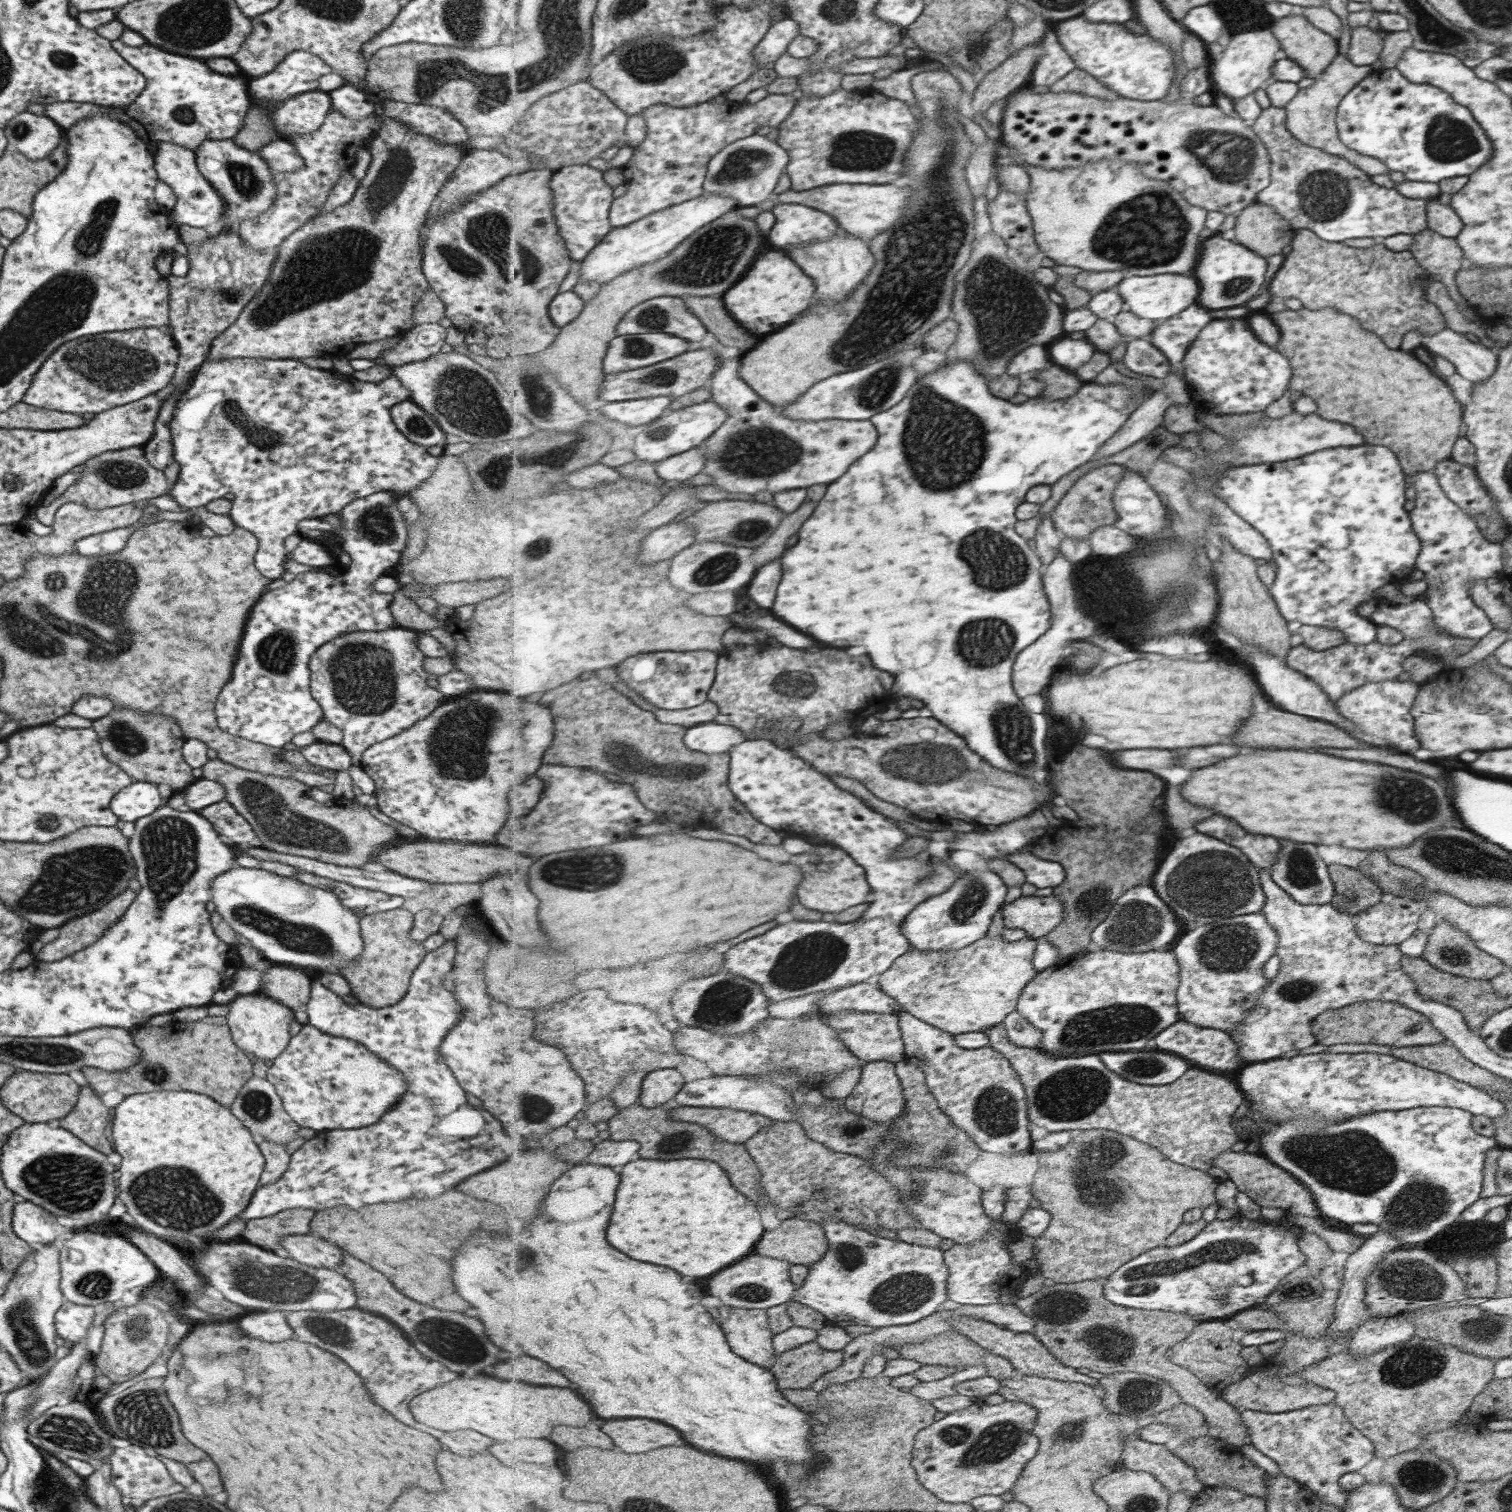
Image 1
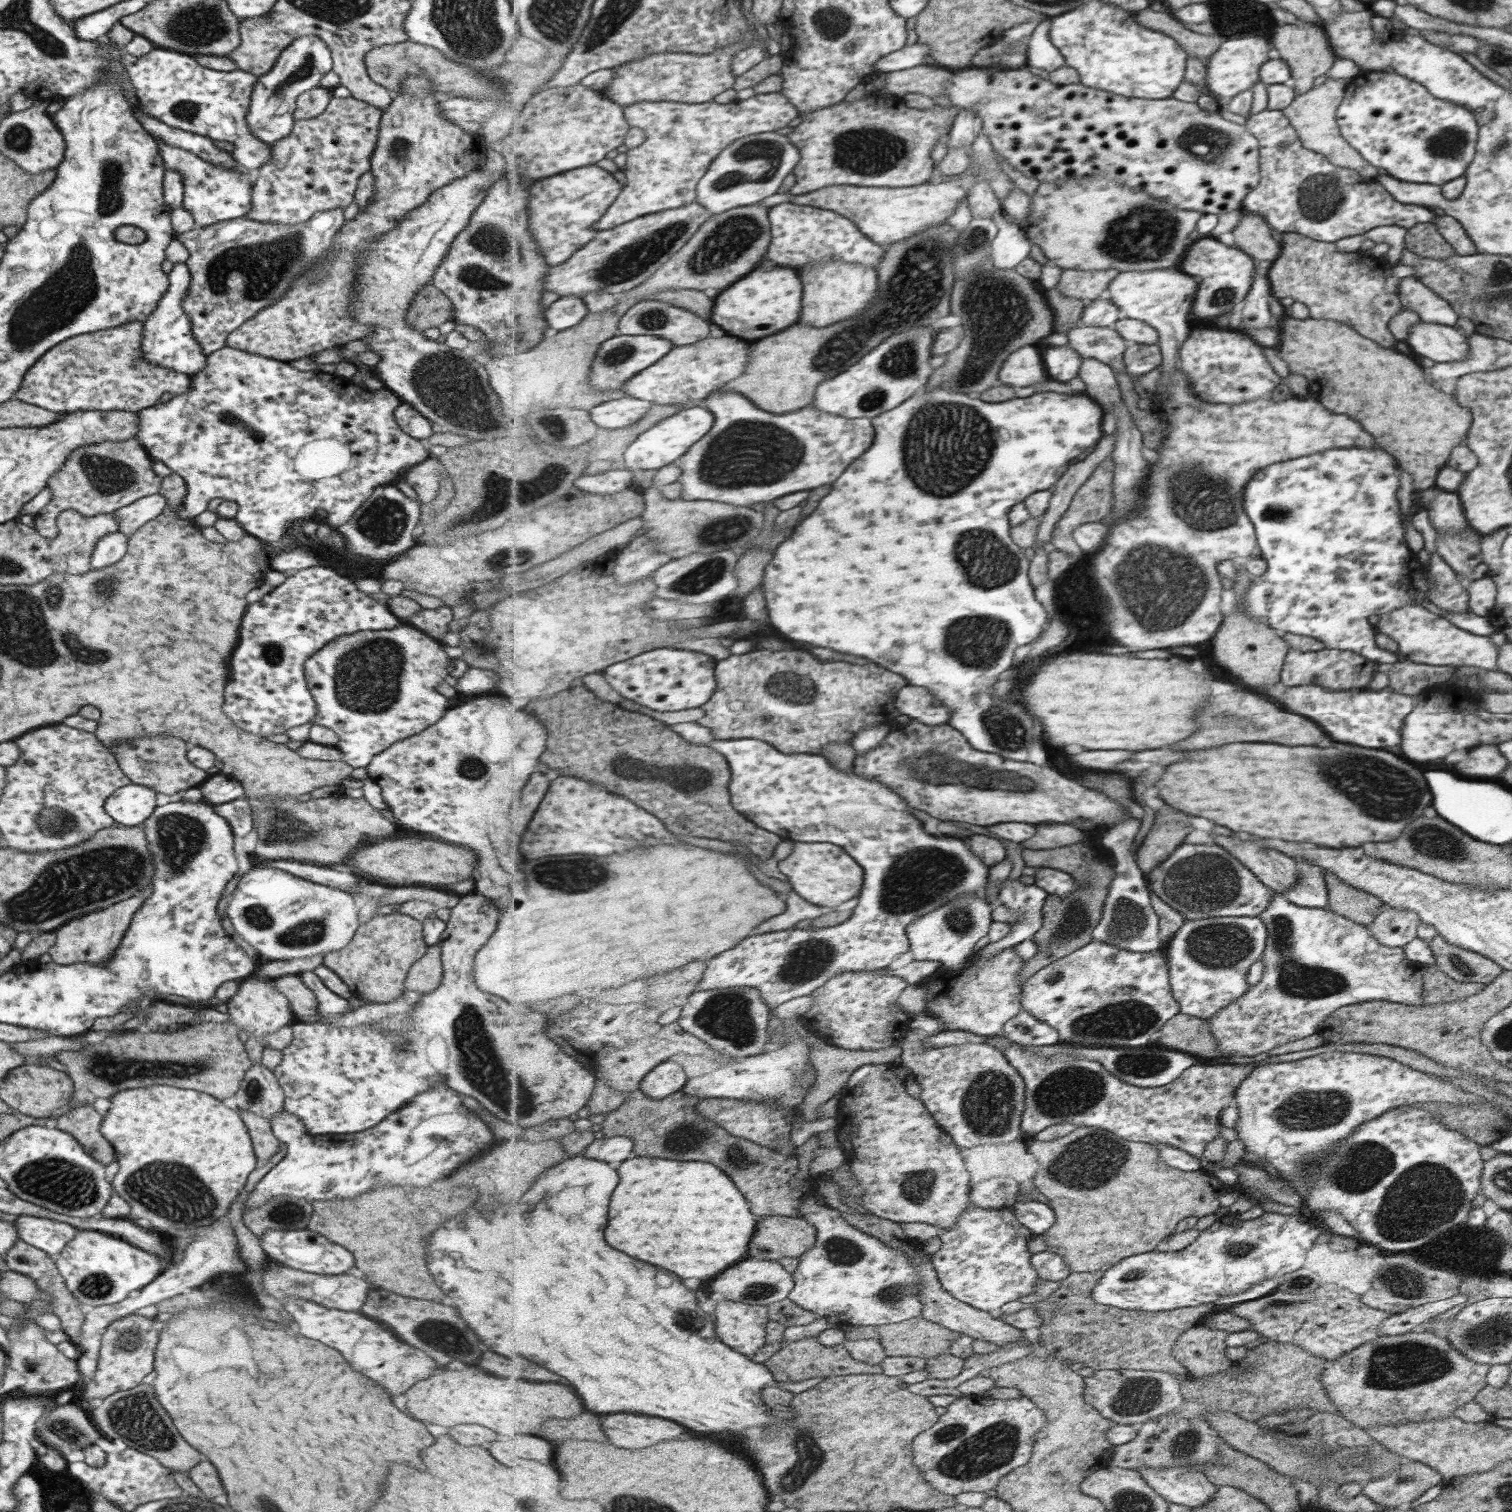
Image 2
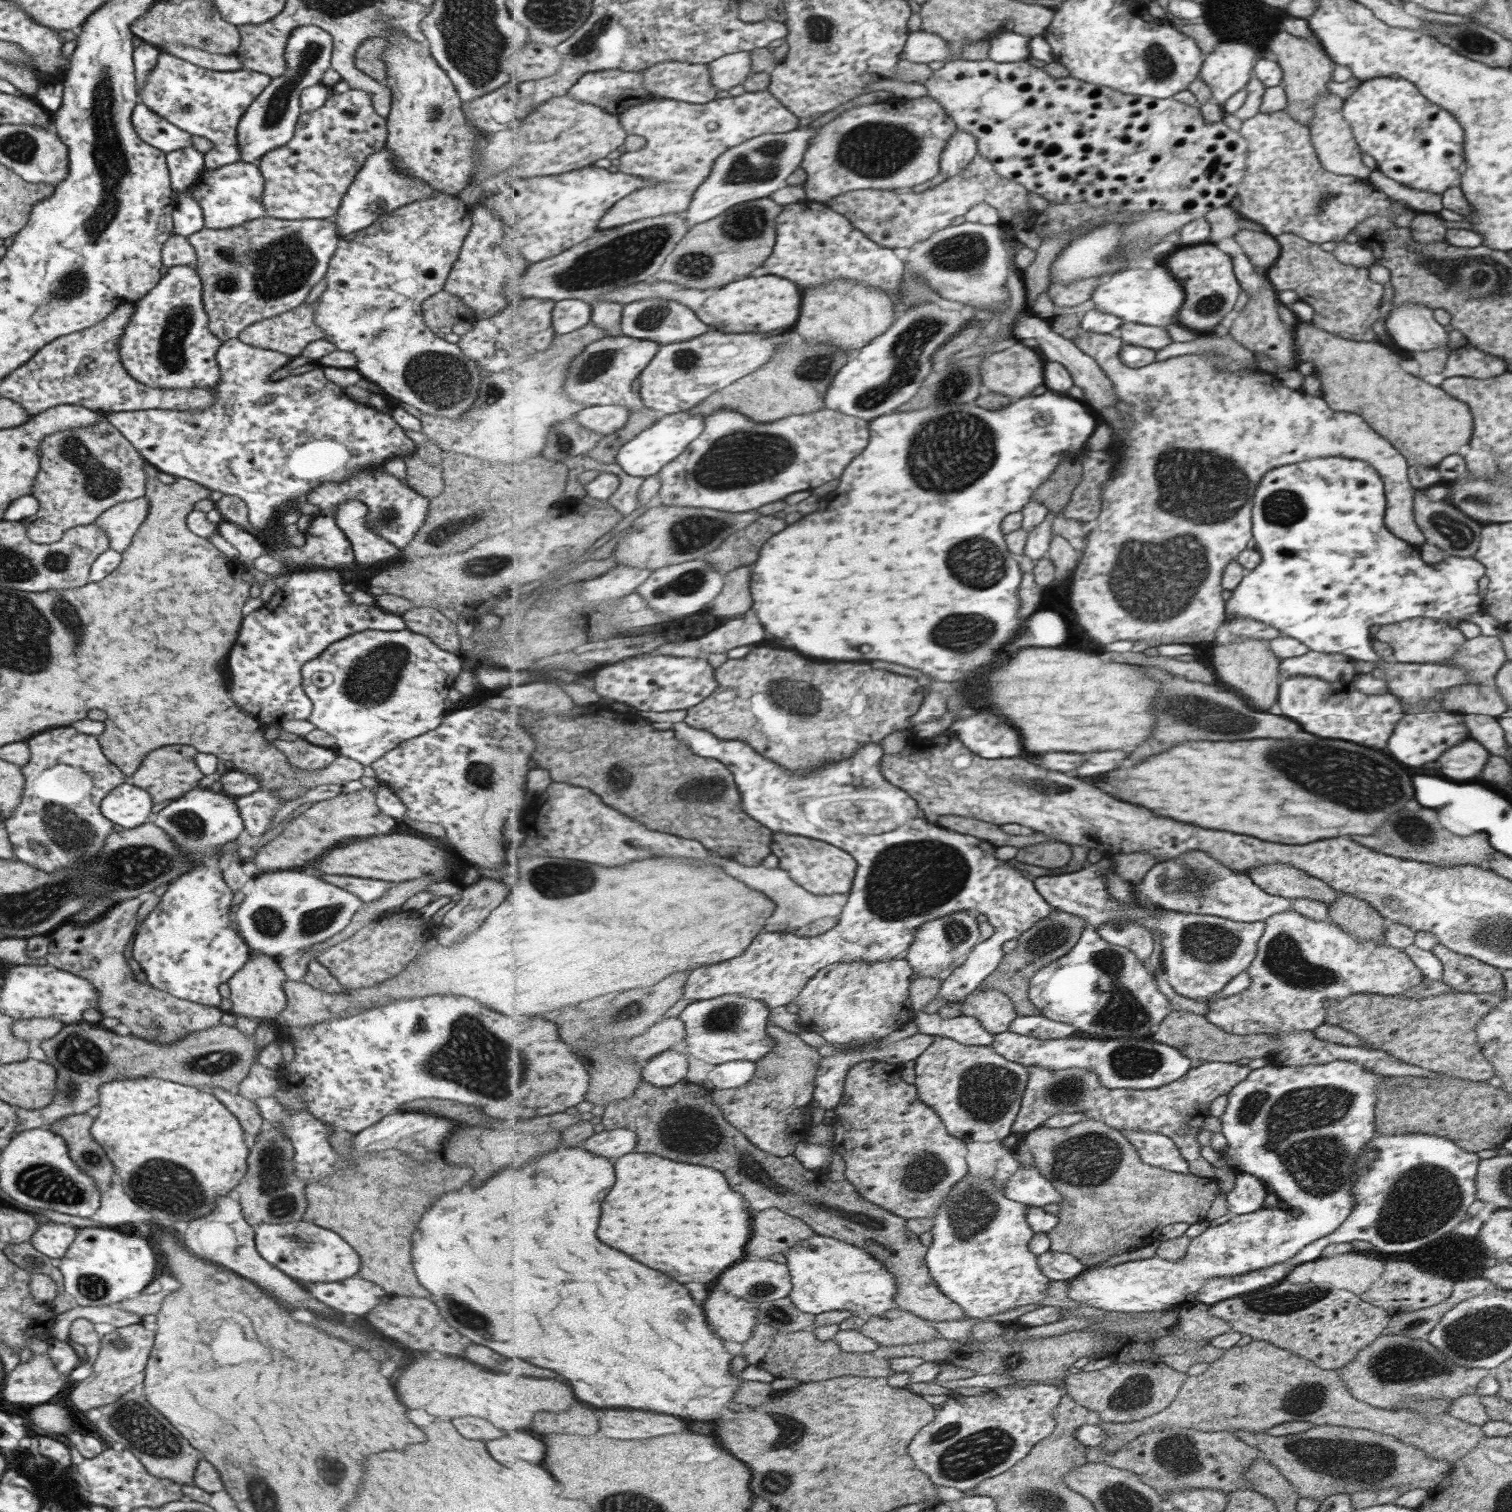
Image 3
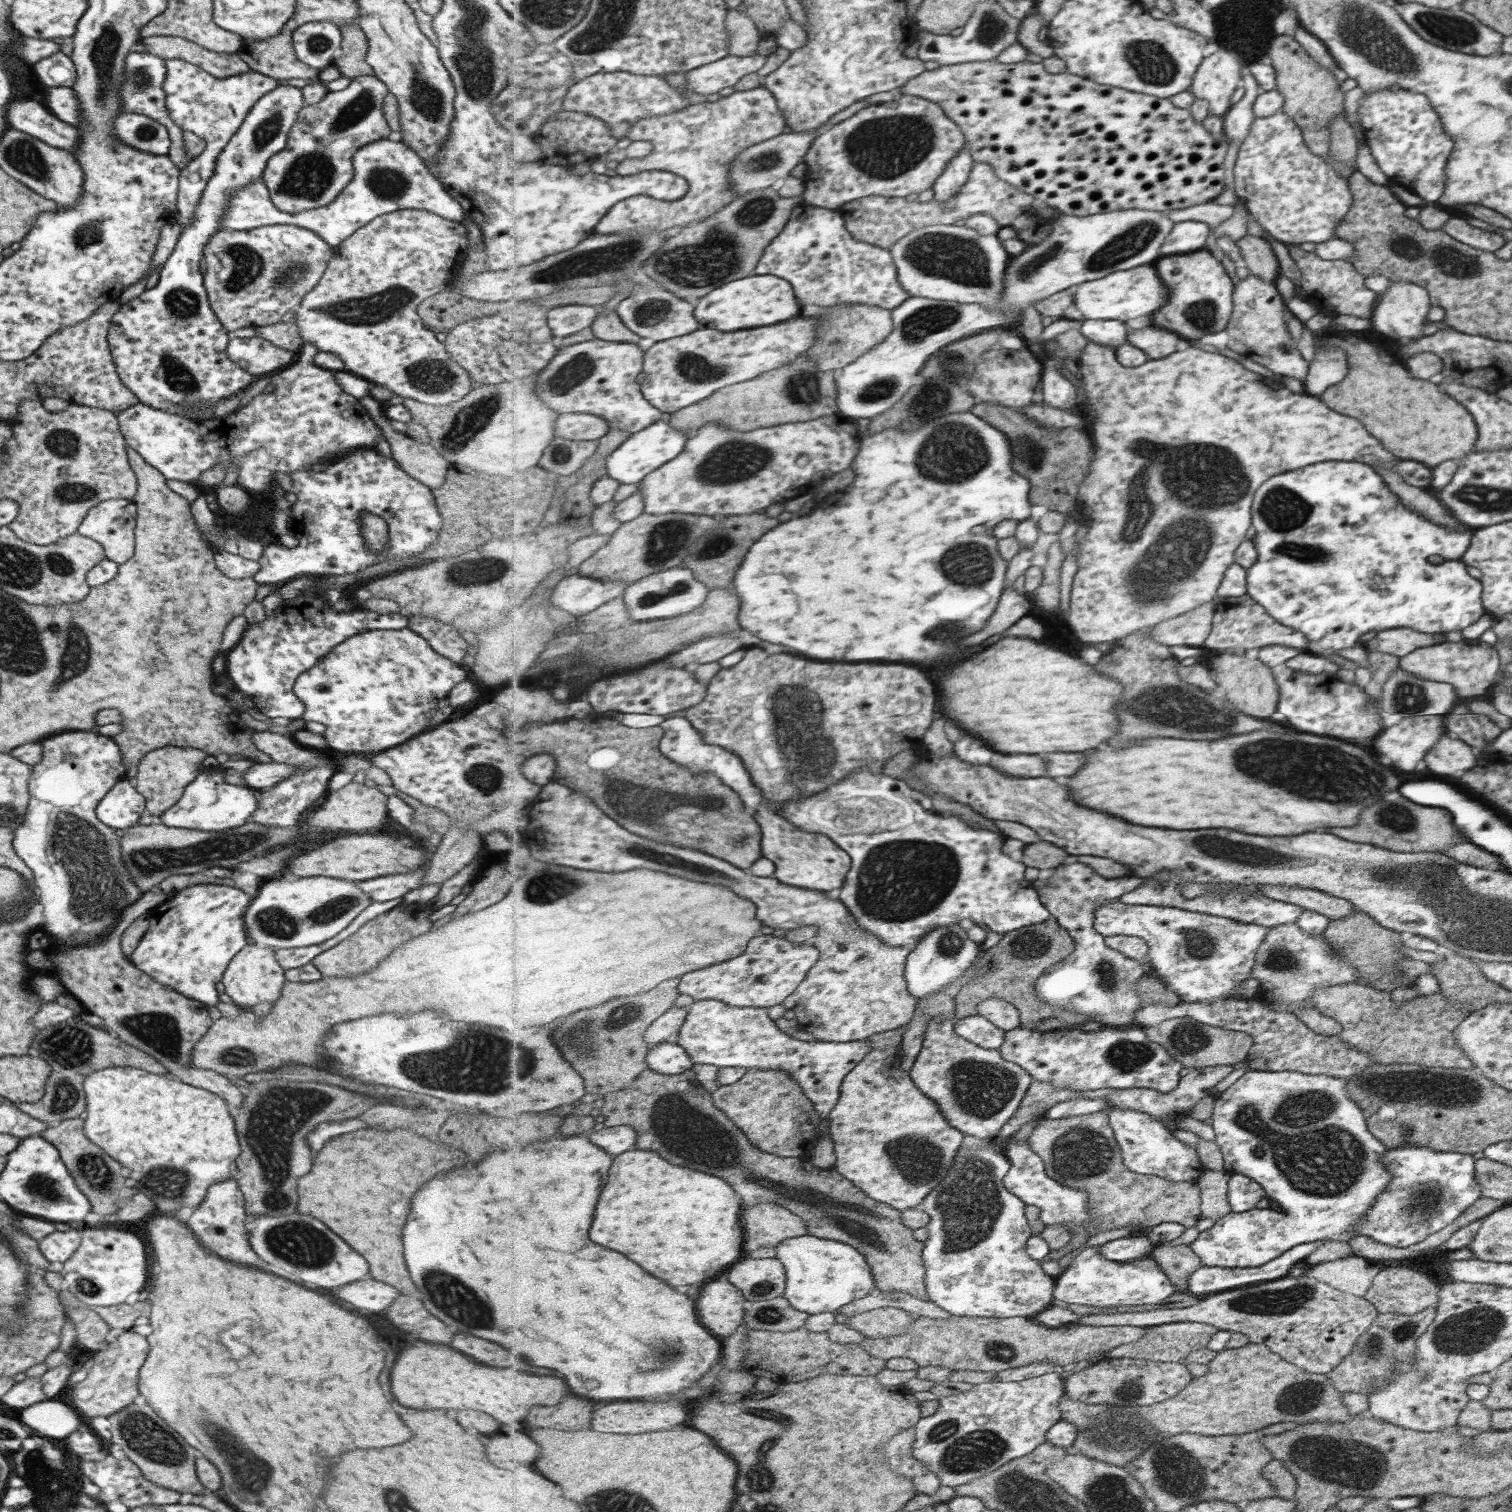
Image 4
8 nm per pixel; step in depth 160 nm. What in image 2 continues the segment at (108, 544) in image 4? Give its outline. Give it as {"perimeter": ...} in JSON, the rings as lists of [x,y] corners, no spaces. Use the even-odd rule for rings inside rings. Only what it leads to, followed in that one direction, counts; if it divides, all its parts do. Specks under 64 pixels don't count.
{"perimeter":[[[159,492],[138,498],[128,506],[114,511],[113,518],[118,521],[118,530],[129,536],[145,522],[156,518],[168,505],[168,498]]]}

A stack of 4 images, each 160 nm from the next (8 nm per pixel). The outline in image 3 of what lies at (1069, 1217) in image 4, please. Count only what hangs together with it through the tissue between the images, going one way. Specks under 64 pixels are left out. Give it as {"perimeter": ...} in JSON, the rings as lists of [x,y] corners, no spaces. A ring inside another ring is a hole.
{"perimeter":[[[1023,1165],[1007,1181],[1003,1193],[1010,1199],[1022,1202],[1028,1206],[1047,1206],[1047,1204],[1060,1204],[1062,1194],[1045,1177],[1039,1167]]]}

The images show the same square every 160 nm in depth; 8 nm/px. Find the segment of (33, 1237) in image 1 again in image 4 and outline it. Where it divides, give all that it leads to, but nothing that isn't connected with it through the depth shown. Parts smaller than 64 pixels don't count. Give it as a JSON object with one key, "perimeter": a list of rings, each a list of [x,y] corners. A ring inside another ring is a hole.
{"perimeter":[[[56,1230],[44,1236],[39,1242],[40,1253],[55,1267],[67,1260],[79,1246],[79,1232],[75,1230]]]}

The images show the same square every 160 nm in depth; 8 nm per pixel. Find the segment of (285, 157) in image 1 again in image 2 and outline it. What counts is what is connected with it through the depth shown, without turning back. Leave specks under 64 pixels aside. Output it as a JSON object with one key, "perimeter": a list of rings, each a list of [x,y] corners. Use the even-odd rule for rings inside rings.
{"perimeter":[[[121,46],[120,63],[132,82],[138,100],[138,112],[148,114],[167,126],[192,132],[212,141],[230,142],[234,149],[229,154],[238,164],[237,167],[259,169],[272,158],[270,145],[253,137],[245,120],[252,84],[257,76],[239,69],[209,70],[199,66],[192,55],[159,47],[138,57],[129,54]]]}

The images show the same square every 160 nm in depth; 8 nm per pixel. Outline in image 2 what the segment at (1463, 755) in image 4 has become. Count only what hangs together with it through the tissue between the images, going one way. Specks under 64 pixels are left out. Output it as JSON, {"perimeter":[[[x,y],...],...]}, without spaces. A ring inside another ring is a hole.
{"perimeter":[[[1475,746],[1467,752],[1467,760],[1457,762],[1453,768],[1465,776],[1497,776],[1505,770],[1507,760],[1495,746]]]}

